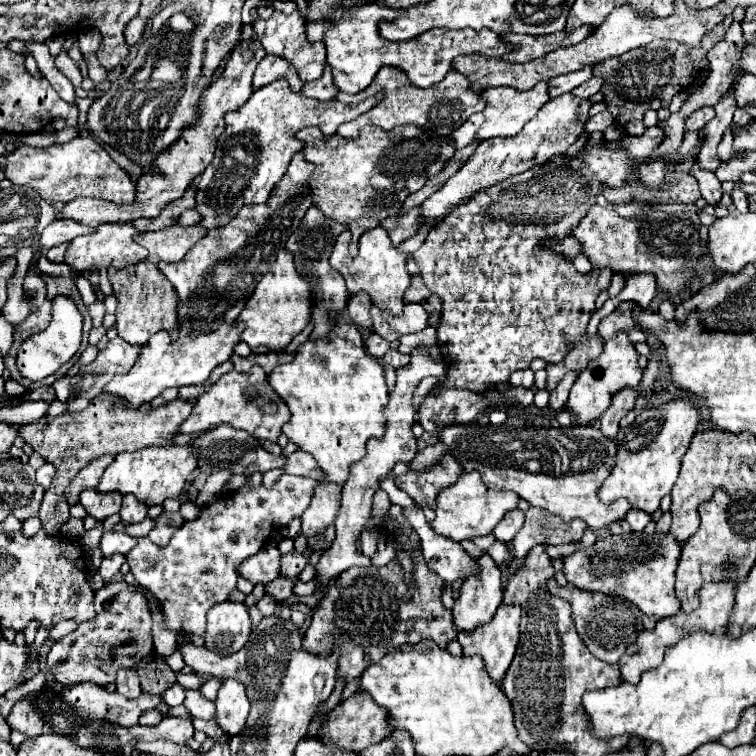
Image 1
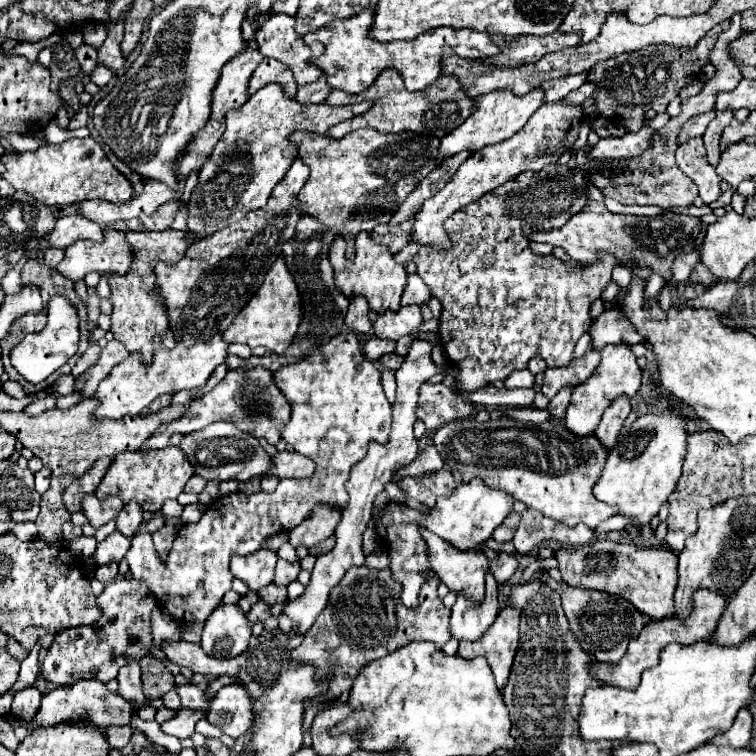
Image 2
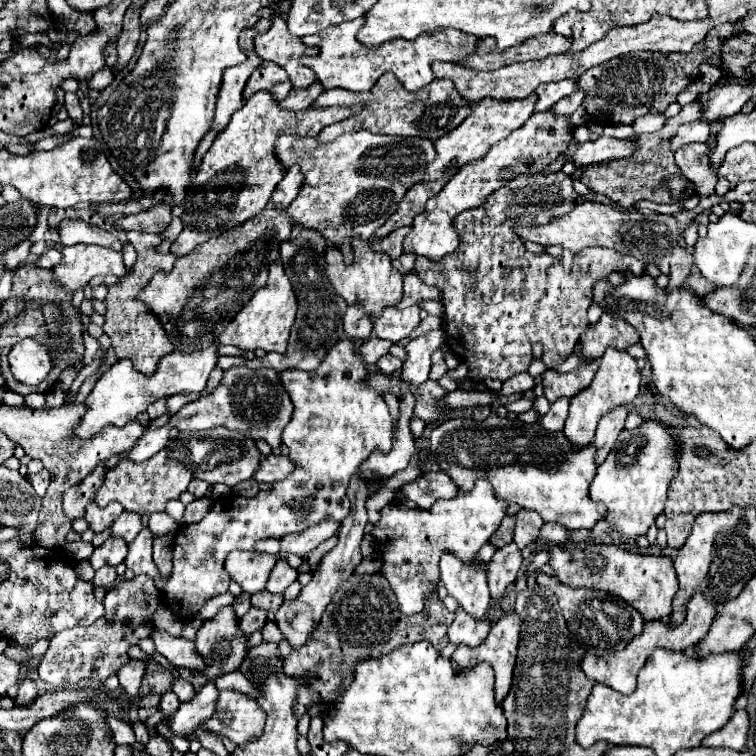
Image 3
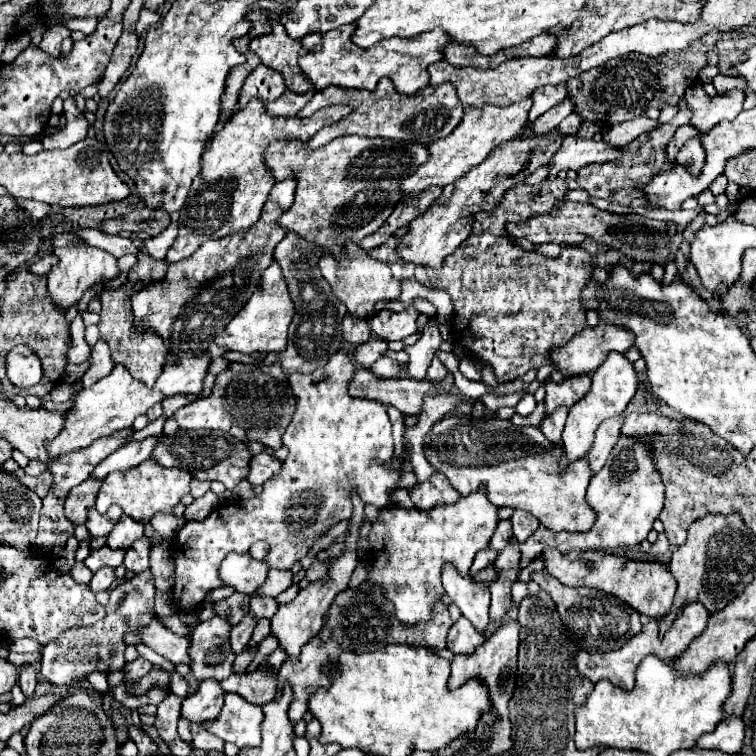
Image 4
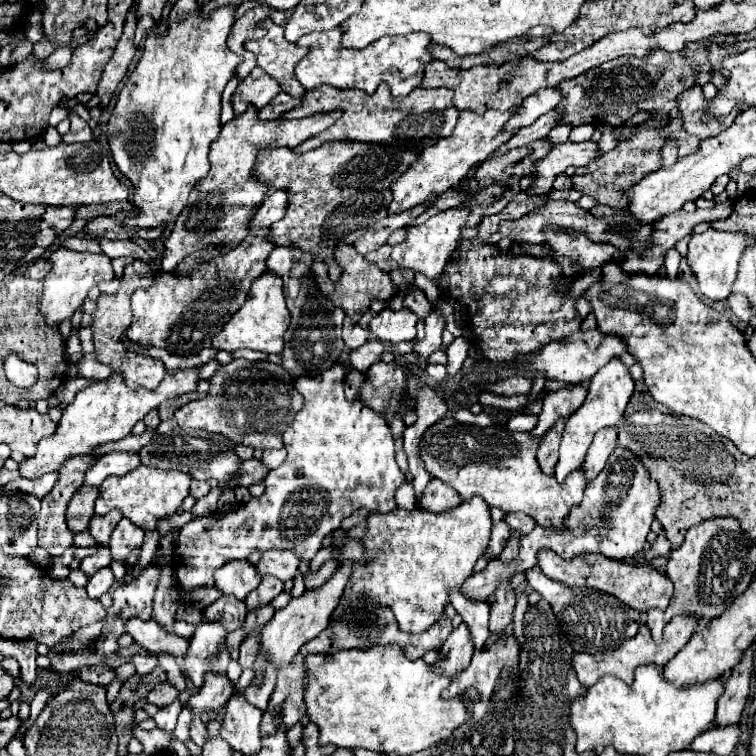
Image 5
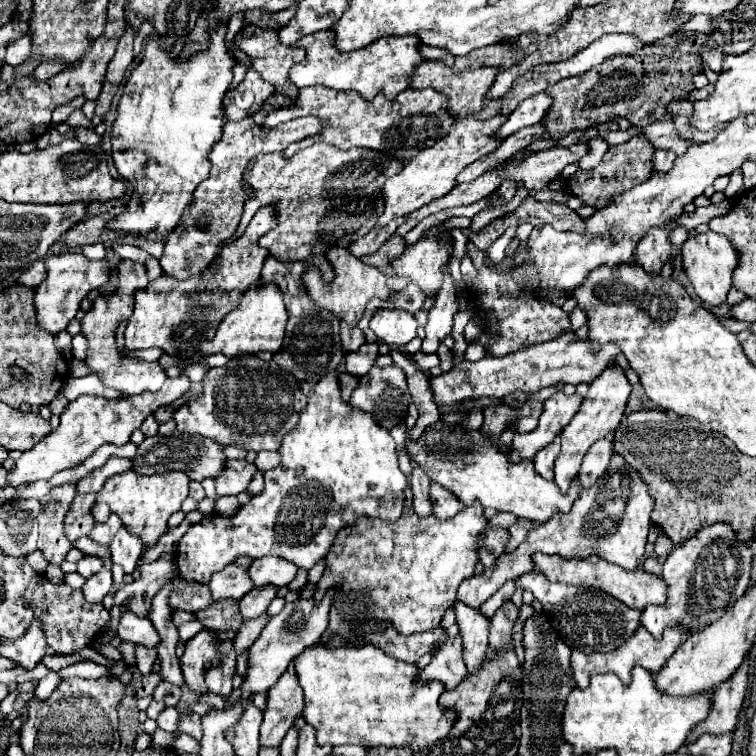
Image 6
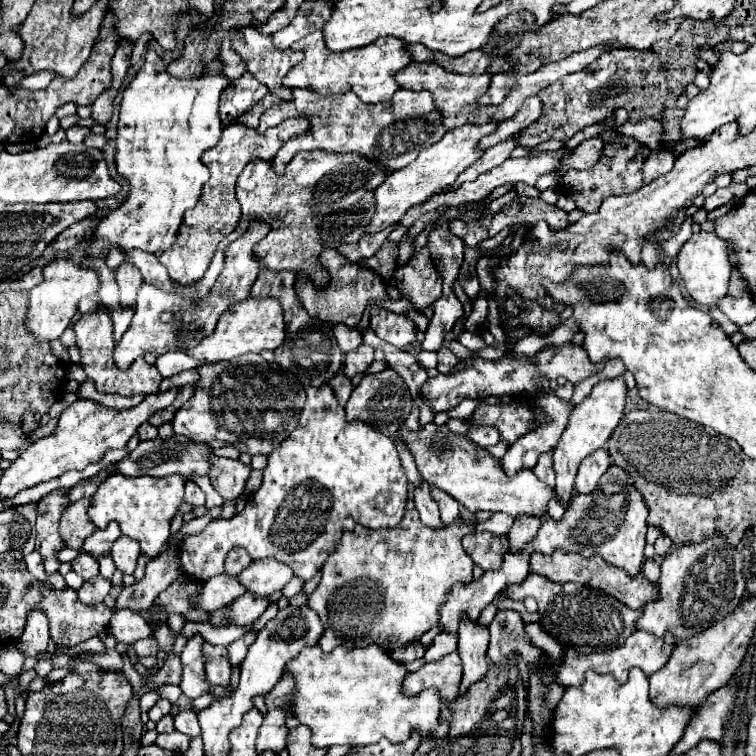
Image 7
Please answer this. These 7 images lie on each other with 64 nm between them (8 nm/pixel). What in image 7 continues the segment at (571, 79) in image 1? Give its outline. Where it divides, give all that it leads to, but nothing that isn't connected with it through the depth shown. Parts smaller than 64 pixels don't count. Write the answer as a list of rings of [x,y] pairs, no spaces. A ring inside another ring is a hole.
[[[530,96],[530,98],[520,106],[520,110],[518,110],[512,118],[500,122],[498,128],[496,128],[496,132],[490,134],[490,136],[486,136],[480,144],[484,144],[484,148],[490,148],[490,146],[494,146],[494,144],[498,144],[498,142],[510,138],[512,134],[516,134],[516,132],[528,128],[530,124],[534,124],[534,122],[540,118],[540,114],[542,114],[540,98],[538,98],[538,96]]]

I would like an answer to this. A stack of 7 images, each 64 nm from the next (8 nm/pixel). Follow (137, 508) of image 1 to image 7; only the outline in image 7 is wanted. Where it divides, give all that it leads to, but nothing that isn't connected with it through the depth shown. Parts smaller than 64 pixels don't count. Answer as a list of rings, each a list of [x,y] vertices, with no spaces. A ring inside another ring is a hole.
[[[120,536],[114,542],[110,554],[112,554],[118,570],[122,570],[124,574],[132,574],[136,568],[136,560],[140,556],[140,544],[136,544],[136,540],[132,540],[128,536]]]

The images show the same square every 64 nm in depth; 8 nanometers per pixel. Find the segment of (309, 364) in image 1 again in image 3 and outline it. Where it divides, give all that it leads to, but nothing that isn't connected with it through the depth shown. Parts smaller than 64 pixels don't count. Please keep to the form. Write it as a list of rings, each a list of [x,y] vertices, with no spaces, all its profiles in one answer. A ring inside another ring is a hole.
[[[350,338],[338,340],[312,372],[294,368],[280,372],[280,382],[294,404],[292,420],[282,430],[282,442],[290,448],[290,458],[298,466],[292,476],[272,484],[270,492],[258,492],[254,498],[236,494],[224,502],[217,501],[198,524],[182,526],[174,540],[174,568],[170,578],[162,578],[152,560],[148,528],[142,528],[128,544],[126,566],[134,574],[148,574],[162,592],[166,606],[170,606],[176,616],[192,618],[206,600],[228,590],[230,576],[224,568],[224,560],[232,550],[252,550],[258,540],[284,538],[286,534],[302,532],[302,528],[330,516],[342,522],[350,508],[346,496],[350,476],[358,472],[358,466],[372,450],[390,452],[392,448],[392,416],[380,392],[368,384],[370,374],[372,370],[366,366],[364,358],[358,356]],[[308,428],[312,428],[312,438],[310,434],[304,438]]]

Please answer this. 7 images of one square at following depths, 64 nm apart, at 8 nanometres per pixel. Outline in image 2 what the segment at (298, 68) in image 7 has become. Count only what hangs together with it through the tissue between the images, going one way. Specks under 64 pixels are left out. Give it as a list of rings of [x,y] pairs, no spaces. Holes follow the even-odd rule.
[[[364,8],[358,16],[340,18],[332,24],[326,24],[324,28],[316,28],[308,34],[304,34],[304,42],[322,42],[324,54],[316,58],[316,64],[326,74],[326,80],[332,88],[344,90],[348,94],[360,94],[364,92],[376,76],[384,68],[394,68],[402,74],[404,84],[408,90],[424,90],[432,82],[436,82],[442,76],[442,60],[446,56],[460,56],[460,58],[488,58],[500,52],[498,44],[492,42],[488,32],[476,32],[476,30],[454,30],[454,28],[438,28],[430,30],[426,34],[420,34],[418,38],[410,42],[376,42],[370,38],[370,30],[374,24],[376,8]]]

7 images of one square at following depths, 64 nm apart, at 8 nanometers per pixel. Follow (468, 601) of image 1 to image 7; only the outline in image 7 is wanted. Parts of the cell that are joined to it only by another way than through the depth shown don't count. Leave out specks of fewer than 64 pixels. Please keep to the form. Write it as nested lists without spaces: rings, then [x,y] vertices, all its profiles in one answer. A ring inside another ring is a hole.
[[[454,650],[442,656],[440,660],[428,662],[420,670],[408,674],[404,680],[404,690],[408,694],[418,694],[424,688],[436,686],[442,698],[452,698],[460,692],[460,682],[462,682],[460,656],[458,650]]]

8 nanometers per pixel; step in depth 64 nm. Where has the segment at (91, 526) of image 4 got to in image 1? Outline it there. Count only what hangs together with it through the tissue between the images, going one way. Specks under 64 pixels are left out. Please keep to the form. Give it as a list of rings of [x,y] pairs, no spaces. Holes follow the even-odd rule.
[[[88,488],[80,494],[80,504],[86,508],[88,514],[92,514],[96,520],[108,518],[110,514],[120,510],[122,494],[118,492],[98,492],[94,488]]]

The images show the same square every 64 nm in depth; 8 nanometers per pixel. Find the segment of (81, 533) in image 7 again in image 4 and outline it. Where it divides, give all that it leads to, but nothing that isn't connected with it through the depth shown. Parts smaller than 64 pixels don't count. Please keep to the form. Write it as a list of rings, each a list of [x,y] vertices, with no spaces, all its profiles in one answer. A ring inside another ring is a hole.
[[[90,476],[80,486],[72,488],[72,492],[68,494],[68,498],[64,502],[66,518],[72,524],[84,524],[86,522],[86,514],[94,506],[94,500],[96,500],[100,486],[102,486],[102,480],[96,480],[94,476]]]

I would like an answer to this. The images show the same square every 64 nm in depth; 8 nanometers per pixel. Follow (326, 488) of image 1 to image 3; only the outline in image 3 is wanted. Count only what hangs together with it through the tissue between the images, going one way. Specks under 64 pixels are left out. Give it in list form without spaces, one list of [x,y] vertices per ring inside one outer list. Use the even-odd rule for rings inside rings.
[[[324,518],[320,524],[314,524],[300,534],[284,536],[282,542],[280,542],[280,554],[276,558],[284,558],[290,552],[298,554],[298,556],[306,556],[318,544],[322,544],[324,540],[334,536],[338,532],[338,526],[340,526],[340,522],[336,522],[332,518]]]

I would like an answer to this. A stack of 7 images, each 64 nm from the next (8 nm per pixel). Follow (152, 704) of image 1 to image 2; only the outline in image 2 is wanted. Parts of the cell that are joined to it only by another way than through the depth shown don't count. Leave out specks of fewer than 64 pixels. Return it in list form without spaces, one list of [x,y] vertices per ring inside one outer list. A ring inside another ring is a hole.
[[[78,680],[72,686],[56,688],[50,694],[46,694],[42,698],[40,710],[32,724],[24,724],[14,718],[8,718],[8,722],[12,726],[26,726],[28,730],[40,728],[40,726],[56,726],[56,724],[64,724],[64,722],[90,722],[98,728],[108,728],[108,726],[130,726],[134,712],[136,710],[132,708],[130,700],[124,700],[122,696],[108,692],[108,688],[104,684],[100,684],[98,680]]]

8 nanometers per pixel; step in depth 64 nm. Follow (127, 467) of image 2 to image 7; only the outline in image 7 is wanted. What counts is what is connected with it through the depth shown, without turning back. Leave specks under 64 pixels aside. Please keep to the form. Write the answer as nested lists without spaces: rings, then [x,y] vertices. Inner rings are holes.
[[[116,472],[108,476],[108,480],[100,484],[98,492],[92,496],[88,516],[96,524],[96,528],[106,528],[110,520],[116,520],[124,536],[138,540],[144,554],[156,556],[160,550],[166,548],[166,540],[170,538],[170,520],[178,512],[178,506],[182,504],[184,484],[186,478],[180,474],[164,478],[152,478],[152,476],[128,478]]]

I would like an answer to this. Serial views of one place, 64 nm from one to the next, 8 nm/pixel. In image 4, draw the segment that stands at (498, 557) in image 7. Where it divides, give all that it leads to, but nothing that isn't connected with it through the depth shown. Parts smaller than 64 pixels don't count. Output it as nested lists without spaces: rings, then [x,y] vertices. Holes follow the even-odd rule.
[[[500,520],[492,540],[490,540],[490,548],[500,552],[502,548],[506,548],[512,542],[512,522],[510,520]]]

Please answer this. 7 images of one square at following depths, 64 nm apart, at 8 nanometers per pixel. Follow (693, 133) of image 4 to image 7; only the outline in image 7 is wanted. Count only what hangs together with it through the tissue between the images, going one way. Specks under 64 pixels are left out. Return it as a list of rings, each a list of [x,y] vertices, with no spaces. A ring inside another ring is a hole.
[[[650,152],[650,156],[646,158],[646,162],[644,162],[644,184],[646,182],[652,182],[654,178],[658,178],[658,176],[662,176],[662,174],[666,174],[666,172],[670,172],[672,170],[672,162],[674,160],[674,154],[672,152]]]

